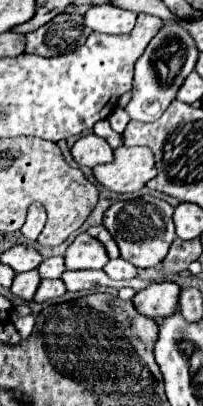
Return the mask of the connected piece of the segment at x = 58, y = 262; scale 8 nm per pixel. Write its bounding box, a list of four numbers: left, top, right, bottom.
[39,256,65,278]

